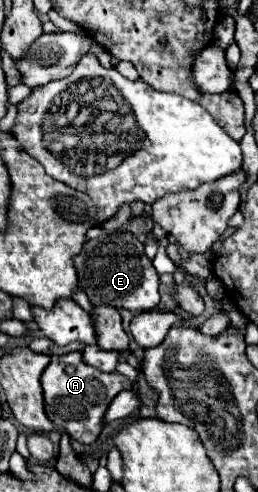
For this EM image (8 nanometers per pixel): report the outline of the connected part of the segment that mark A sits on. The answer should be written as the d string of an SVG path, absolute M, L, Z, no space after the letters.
M70 352L66 356L52 356L48 368L42 374L42 390L44 390L44 406L48 418L54 422L58 430L70 434L70 438L80 444L94 444L104 426L104 414L110 402L120 394L120 390L130 390L132 382L118 372L104 374L82 362L80 352Z

